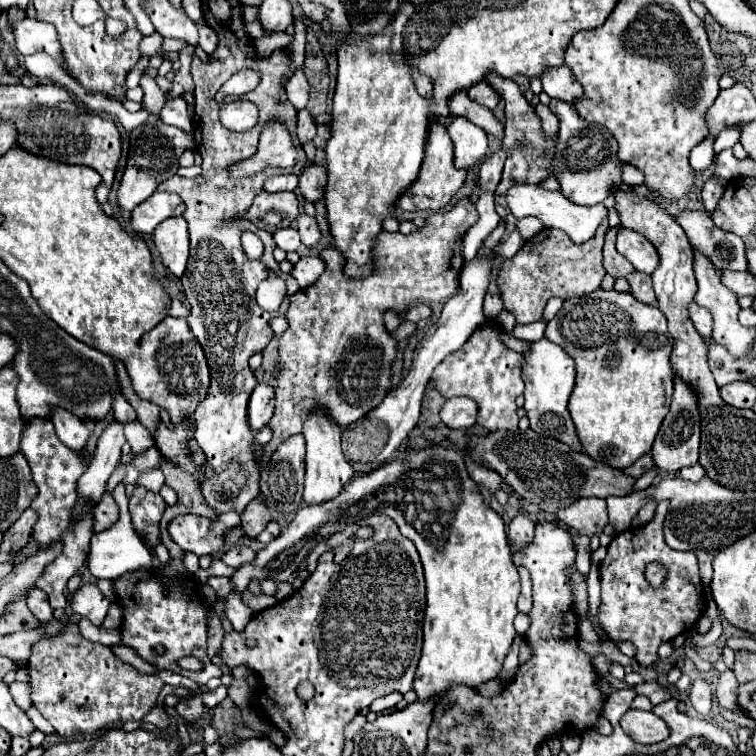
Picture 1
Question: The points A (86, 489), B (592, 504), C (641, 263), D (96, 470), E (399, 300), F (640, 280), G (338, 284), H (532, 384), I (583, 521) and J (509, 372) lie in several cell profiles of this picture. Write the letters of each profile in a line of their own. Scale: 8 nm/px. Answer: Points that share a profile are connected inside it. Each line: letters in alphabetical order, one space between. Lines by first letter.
A D
B I
C
E G
F
H
J

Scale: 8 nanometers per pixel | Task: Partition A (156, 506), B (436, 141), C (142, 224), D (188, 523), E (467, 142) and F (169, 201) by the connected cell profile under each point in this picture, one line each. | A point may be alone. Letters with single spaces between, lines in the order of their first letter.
A
B
C F
D
E

